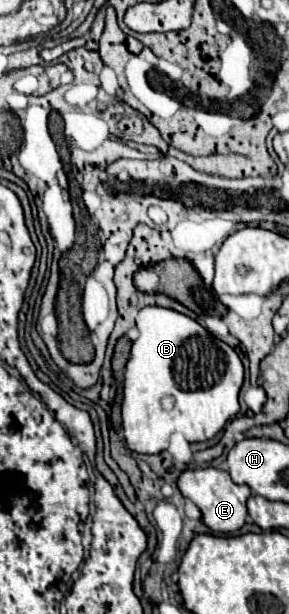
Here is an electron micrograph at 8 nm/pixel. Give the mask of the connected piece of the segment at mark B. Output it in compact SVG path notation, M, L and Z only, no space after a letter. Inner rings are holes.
M157 305L145 307L137 315L139 337L131 345L131 355L124 374L123 401L121 404L122 428L127 447L135 453L161 453L169 447L173 433L183 433L189 443L207 441L215 437L227 421L239 413L239 389L243 385L243 363L239 355L223 341L213 337L195 319L181 315L173 309L161 309ZM173 395L175 405L171 411L161 407L161 397Z

